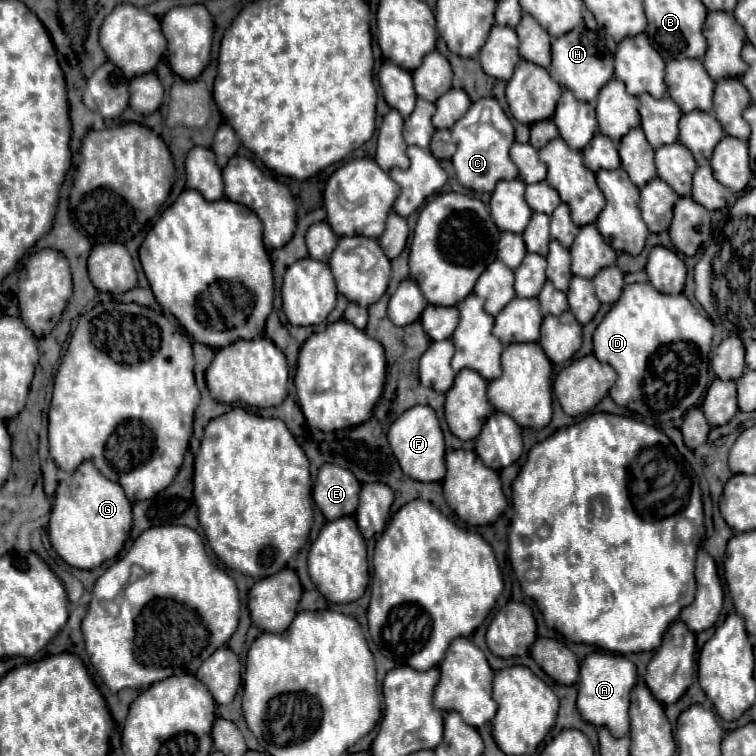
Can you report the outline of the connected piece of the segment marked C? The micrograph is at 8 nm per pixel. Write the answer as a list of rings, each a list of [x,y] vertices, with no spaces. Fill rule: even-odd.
[[[482,98],[472,104],[468,114],[454,124],[454,144],[456,154],[452,156],[452,164],[456,170],[456,178],[460,184],[474,192],[492,192],[494,184],[498,180],[516,180],[518,168],[514,168],[514,162],[510,160],[510,146],[514,144],[514,126],[508,120],[508,116],[502,112],[500,104],[494,98]],[[482,114],[488,114],[486,118]],[[482,126],[492,128],[492,134],[480,136],[480,130],[486,130]],[[500,132],[500,136],[496,136]]]

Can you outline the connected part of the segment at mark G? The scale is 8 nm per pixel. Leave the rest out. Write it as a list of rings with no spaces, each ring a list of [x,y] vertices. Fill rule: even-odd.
[[[84,462],[76,472],[60,472],[60,484],[48,524],[48,534],[56,554],[74,568],[92,570],[102,562],[116,558],[132,526],[132,504],[122,486],[104,478],[92,462]]]

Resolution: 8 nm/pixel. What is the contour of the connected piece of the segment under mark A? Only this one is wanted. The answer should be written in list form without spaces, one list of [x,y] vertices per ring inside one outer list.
[[[610,652],[588,654],[580,666],[580,684],[578,684],[578,702],[576,702],[582,720],[596,728],[608,728],[608,732],[614,738],[628,736],[630,692],[636,682],[638,682],[636,666],[626,656],[610,654]]]

